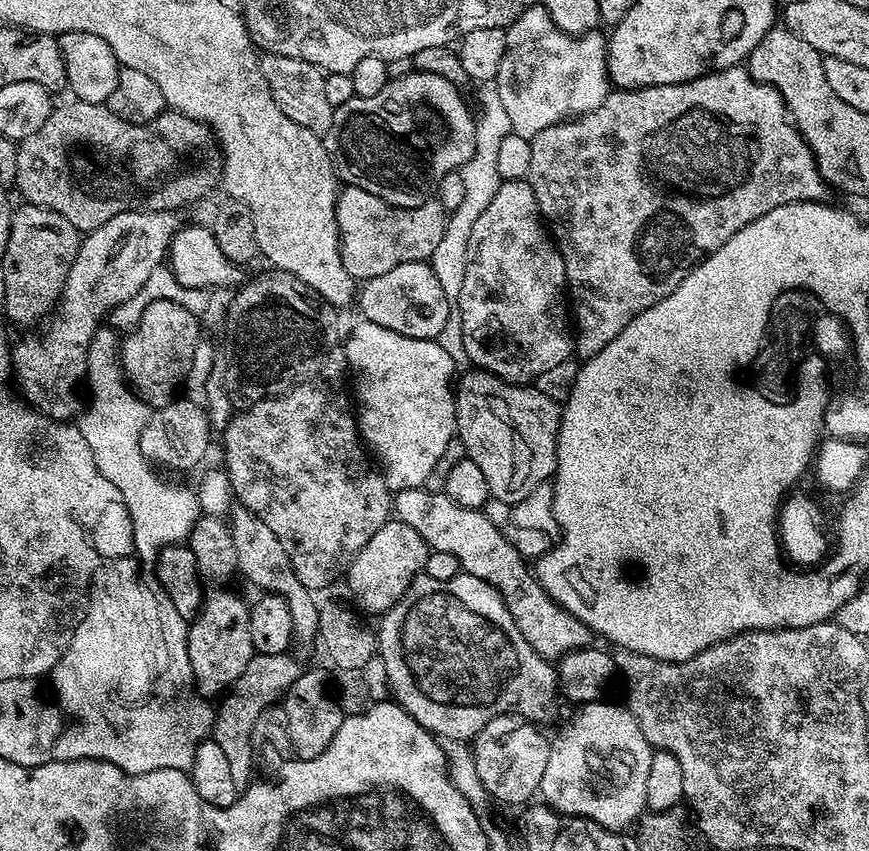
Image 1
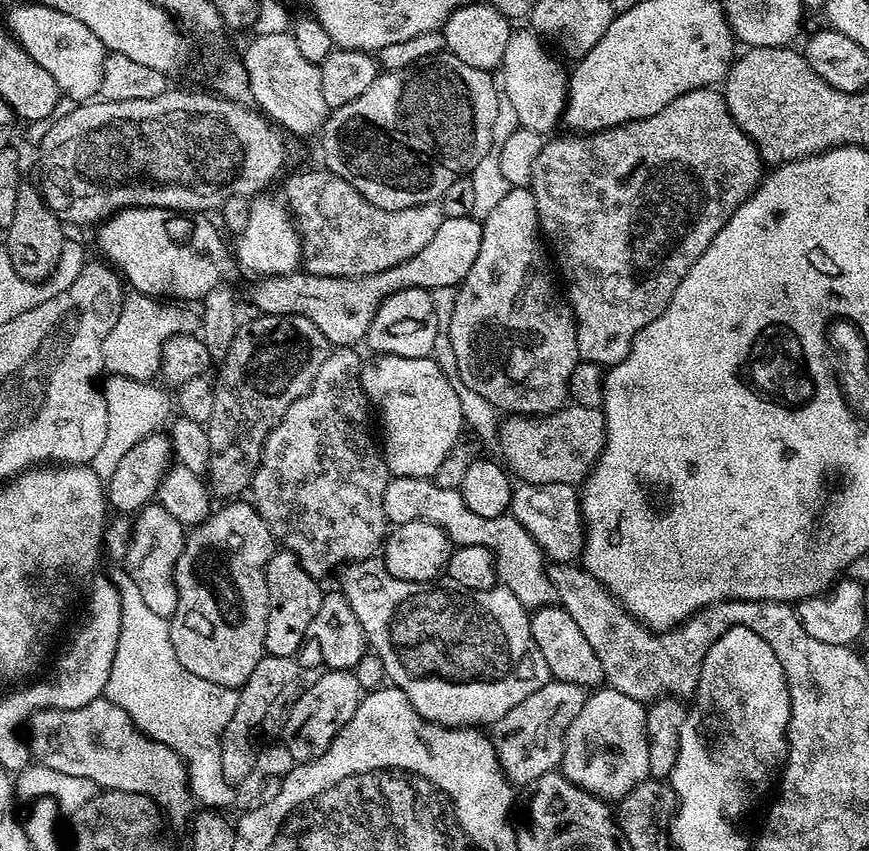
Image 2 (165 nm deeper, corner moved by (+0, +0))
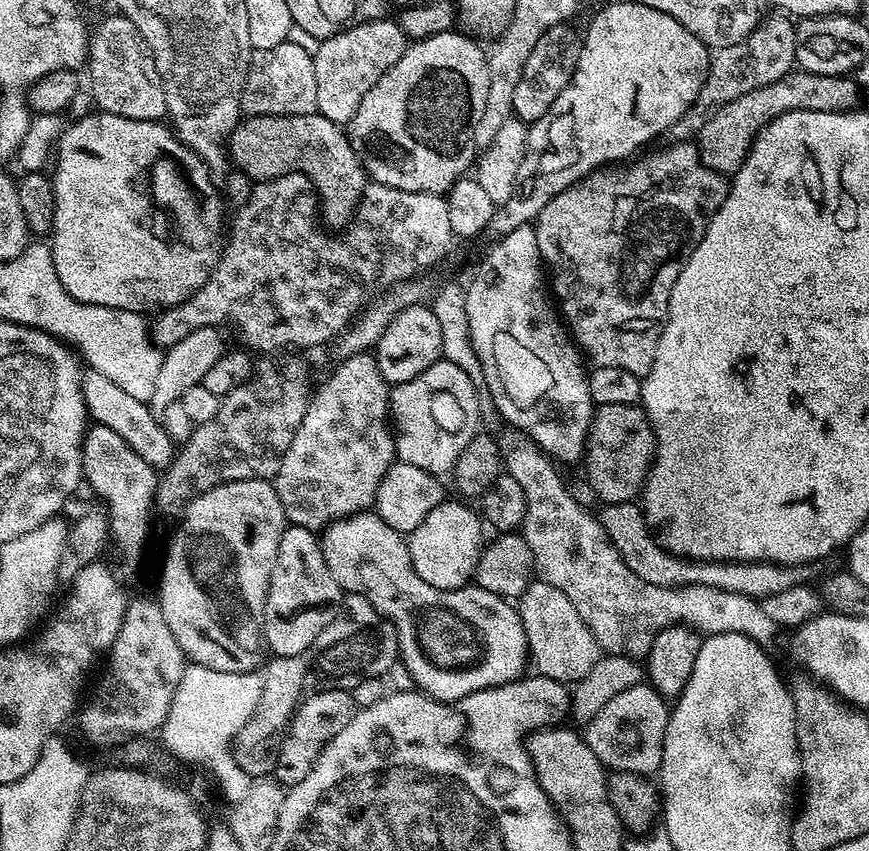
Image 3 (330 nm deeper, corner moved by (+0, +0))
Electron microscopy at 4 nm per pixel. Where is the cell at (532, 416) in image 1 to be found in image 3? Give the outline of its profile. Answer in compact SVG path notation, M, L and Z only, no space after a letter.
M640 404L599 406L592 413L592 427L584 444L582 476L593 488L597 501L605 505L635 501L641 495L655 454L656 437Z

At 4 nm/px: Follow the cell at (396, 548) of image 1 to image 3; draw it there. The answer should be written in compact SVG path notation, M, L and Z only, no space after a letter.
M445 498L406 536L412 568L418 578L422 578L422 582L430 582L430 586L438 590L465 587L476 575L480 554L486 543L486 528L481 513L477 509L475 512L474 509L467 508L463 499L455 499Z

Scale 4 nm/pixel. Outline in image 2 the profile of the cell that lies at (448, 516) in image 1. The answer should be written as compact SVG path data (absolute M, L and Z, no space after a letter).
M392 476L388 481L386 486L386 494L382 494L382 506L386 510L386 518L388 519L389 525L395 526L398 524L405 524L407 520L425 520L430 522L434 526L438 526L444 533L447 534L449 541L453 545L459 546L461 544L473 544L474 546L486 546L491 550L493 556L496 557L496 579L499 581L503 587L506 587L510 590L510 594L514 594L514 598L518 598L518 602L522 602L522 606L529 610L535 610L538 608L546 608L557 603L556 599L556 588L550 582L548 577L549 565L546 563L546 557L542 549L539 548L538 542L531 537L526 530L525 526L522 526L515 520L515 518L509 514L499 516L498 518L482 518L479 514L474 514L474 510L470 510L470 506L464 504L464 499L462 494L455 488L447 488L446 486L438 486L435 479L432 478L406 478L405 476Z

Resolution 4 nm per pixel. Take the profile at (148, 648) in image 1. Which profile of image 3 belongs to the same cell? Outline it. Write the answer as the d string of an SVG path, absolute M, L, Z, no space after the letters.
M201 664L185 667L170 702L170 714L158 733L159 739L164 739L165 746L178 759L205 768L220 783L229 805L242 802L242 798L250 794L253 777L247 776L242 766L238 766L232 753L232 741L238 730L246 726L250 714L254 714L254 706L258 706L258 698L262 698L263 681L259 671L230 674L210 670Z

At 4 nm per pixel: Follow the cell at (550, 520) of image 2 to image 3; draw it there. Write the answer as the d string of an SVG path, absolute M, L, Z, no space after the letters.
M633 501L626 503L607 504L599 513L600 524L608 532L612 544L619 550L620 557L626 566L638 577L651 585L666 586L667 588L684 585L704 585L712 589L730 590L752 599L764 599L770 594L790 590L793 586L810 586L817 583L824 574L823 565L819 561L806 564L778 565L764 561L754 563L737 563L736 561L721 560L686 560L675 557L663 545L648 527L643 509Z

